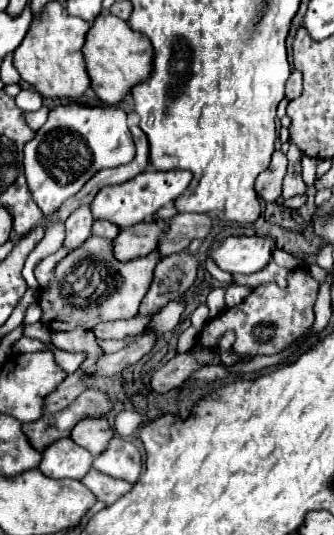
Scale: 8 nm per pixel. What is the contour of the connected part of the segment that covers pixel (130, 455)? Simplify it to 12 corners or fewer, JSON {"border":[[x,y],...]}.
{"border":[[112,437],[92,467],[136,483],[142,461],[130,441]]}

